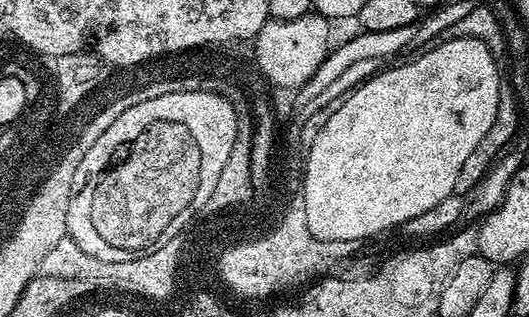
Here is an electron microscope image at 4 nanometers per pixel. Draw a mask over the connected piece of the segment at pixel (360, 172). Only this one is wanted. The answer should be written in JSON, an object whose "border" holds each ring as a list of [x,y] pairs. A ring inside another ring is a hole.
{"border":[[[446,38],[437,44],[431,45],[426,51],[427,54],[419,56],[415,62],[406,62],[403,66],[394,66],[391,70],[383,69],[374,77],[367,79],[361,85],[351,90],[344,97],[343,104],[336,112],[332,113],[328,122],[317,127],[318,137],[316,144],[311,146],[308,154],[308,181],[306,187],[306,199],[304,208],[307,212],[308,230],[312,236],[322,241],[358,241],[362,242],[373,234],[382,234],[393,226],[405,227],[416,216],[424,216],[428,208],[436,208],[440,200],[456,191],[456,176],[460,176],[460,168],[464,168],[464,160],[484,140],[488,128],[496,120],[498,106],[502,103],[504,91],[504,78],[498,75],[498,62],[491,52],[488,44],[478,38]]]}

